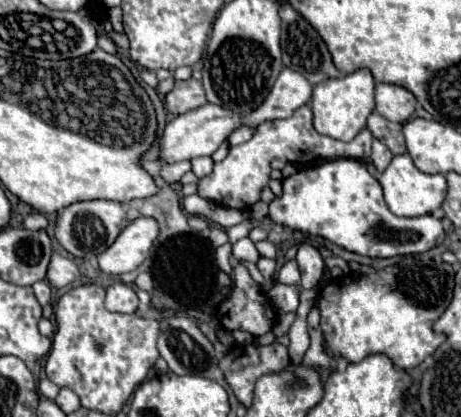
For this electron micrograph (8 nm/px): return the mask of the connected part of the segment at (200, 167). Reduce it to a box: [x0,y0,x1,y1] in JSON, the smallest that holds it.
[193,157,213,179]

